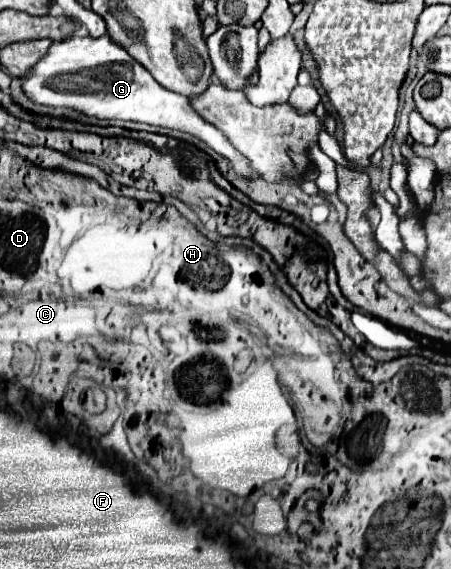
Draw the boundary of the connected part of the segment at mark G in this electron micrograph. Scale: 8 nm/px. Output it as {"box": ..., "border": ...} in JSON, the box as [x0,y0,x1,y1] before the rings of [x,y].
{"box":[23,33,255,177],"border":[[[107,33],[101,37],[89,37],[89,35],[73,35],[65,41],[55,41],[49,49],[49,53],[31,69],[29,75],[25,75],[23,81],[23,89],[25,93],[41,105],[53,105],[53,107],[73,107],[85,115],[97,117],[97,119],[123,119],[123,121],[139,121],[139,123],[149,123],[149,125],[159,125],[159,127],[169,127],[169,129],[177,129],[177,131],[185,131],[189,135],[199,137],[201,141],[205,141],[207,145],[211,145],[219,155],[227,157],[233,167],[239,171],[239,175],[243,177],[253,177],[255,171],[251,169],[251,165],[247,163],[247,159],[243,155],[239,155],[239,151],[235,151],[235,147],[231,147],[231,143],[227,143],[227,137],[223,137],[223,133],[219,129],[215,129],[211,123],[205,123],[189,105],[189,99],[169,91],[165,87],[161,87],[151,73],[147,73],[147,69],[135,61],[119,43],[115,43]]]}

